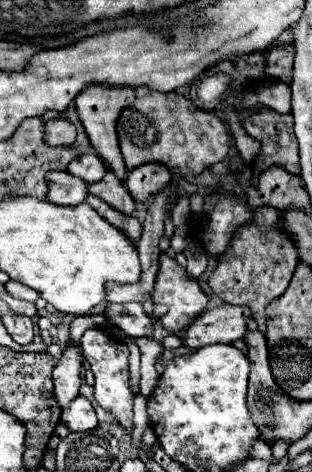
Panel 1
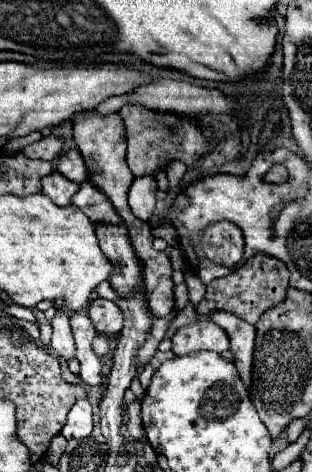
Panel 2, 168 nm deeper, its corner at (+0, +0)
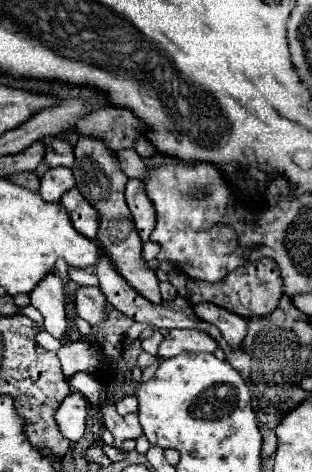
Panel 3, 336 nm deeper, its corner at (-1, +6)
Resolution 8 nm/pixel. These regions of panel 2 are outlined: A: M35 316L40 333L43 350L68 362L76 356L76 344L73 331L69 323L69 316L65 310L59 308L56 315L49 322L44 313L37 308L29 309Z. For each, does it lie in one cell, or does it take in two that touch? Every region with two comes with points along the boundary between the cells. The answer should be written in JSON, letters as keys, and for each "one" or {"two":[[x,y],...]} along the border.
{"A":{"two":[[49,322],[51,331],[49,344],[59,357]]}}

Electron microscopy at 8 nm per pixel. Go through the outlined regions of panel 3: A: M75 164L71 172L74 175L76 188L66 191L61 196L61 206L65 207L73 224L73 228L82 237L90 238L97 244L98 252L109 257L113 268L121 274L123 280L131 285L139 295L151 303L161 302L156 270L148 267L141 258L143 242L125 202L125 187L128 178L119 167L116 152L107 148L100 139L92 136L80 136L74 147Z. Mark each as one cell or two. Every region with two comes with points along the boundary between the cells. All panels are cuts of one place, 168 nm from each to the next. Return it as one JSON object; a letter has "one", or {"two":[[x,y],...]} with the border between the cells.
{"A":{"two":[[77,188],[80,194],[95,209],[98,217],[98,227],[94,241]]}}

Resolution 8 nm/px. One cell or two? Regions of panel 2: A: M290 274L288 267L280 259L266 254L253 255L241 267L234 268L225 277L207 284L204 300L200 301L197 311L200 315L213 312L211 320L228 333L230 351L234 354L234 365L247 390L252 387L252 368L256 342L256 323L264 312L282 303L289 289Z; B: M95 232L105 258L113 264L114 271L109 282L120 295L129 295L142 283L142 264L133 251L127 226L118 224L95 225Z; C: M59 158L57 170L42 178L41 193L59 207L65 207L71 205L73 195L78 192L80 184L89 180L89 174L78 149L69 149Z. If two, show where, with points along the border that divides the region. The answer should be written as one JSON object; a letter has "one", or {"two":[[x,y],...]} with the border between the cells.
{"A":{"two":[[213,312],[215,310],[232,312],[255,325]]},"B":"one","C":{"two":[[56,170],[68,178],[79,184]]}}

